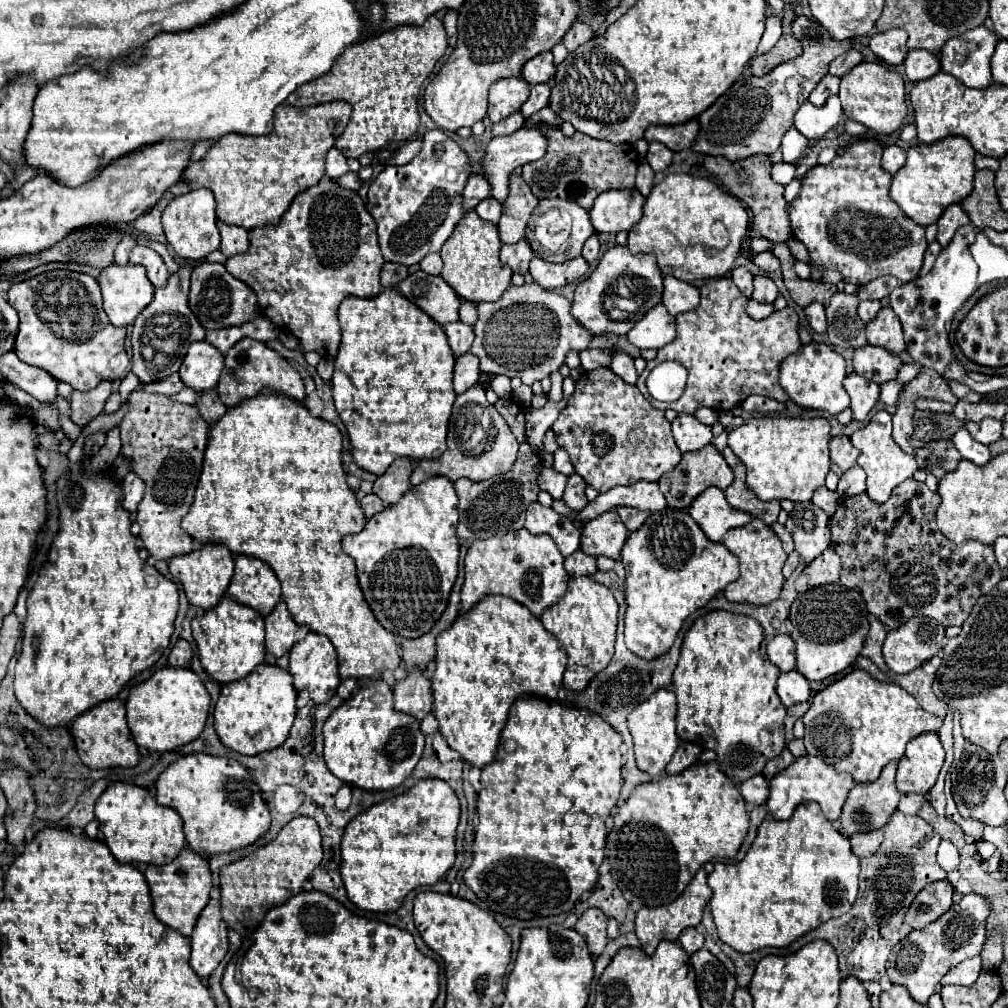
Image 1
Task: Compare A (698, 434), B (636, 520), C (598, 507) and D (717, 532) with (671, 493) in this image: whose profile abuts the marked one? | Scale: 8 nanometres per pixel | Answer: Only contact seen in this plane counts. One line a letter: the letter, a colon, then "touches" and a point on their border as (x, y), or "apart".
A: touches (697, 450)
B: apart
C: touches (662, 493)
D: touches (703, 491)

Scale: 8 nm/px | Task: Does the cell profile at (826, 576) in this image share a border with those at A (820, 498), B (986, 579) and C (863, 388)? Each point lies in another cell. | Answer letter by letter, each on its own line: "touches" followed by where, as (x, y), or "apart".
A: apart
B: touches (840, 561)
C: apart

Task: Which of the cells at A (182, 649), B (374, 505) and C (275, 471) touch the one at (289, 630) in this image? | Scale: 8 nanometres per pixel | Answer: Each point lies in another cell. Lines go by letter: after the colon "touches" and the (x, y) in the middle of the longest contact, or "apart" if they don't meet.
A: apart
B: apart
C: touches (289, 612)

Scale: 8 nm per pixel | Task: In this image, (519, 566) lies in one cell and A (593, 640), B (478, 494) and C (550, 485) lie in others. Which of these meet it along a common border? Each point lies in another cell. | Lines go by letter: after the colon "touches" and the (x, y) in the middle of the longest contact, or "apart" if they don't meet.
A: touches (558, 598)
B: touches (495, 535)
C: apart

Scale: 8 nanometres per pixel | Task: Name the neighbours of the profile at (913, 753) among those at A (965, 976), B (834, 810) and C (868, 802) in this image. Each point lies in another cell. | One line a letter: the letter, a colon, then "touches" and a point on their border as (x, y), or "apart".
A: apart
B: apart
C: touches (895, 779)

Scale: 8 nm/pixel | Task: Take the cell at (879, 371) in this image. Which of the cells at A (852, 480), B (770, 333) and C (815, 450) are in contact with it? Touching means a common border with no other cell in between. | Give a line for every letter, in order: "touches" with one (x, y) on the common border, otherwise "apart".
A: apart
B: apart
C: apart

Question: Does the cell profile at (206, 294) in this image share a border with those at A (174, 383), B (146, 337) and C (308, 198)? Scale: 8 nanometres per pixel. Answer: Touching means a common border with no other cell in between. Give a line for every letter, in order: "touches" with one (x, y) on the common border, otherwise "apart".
A: apart
B: touches (190, 306)
C: touches (233, 275)

